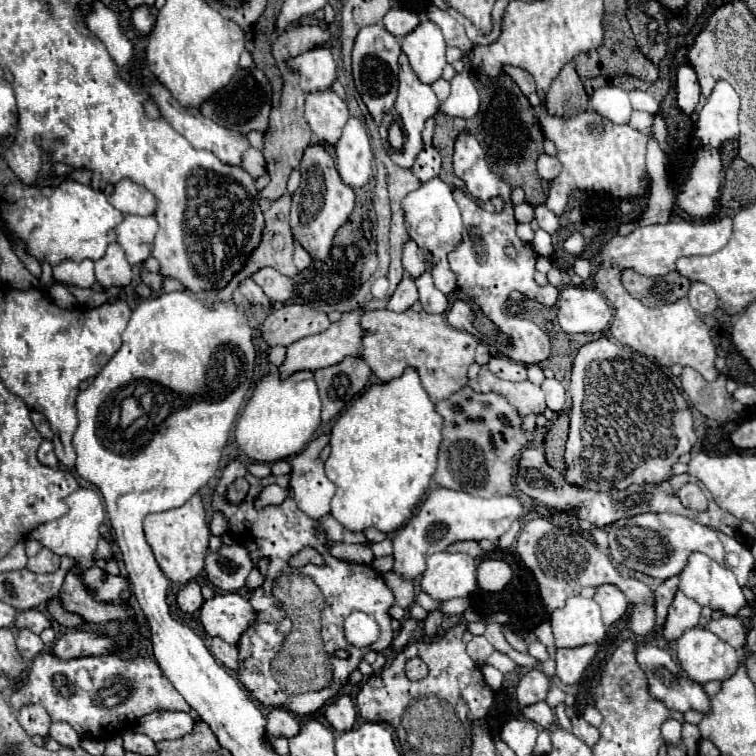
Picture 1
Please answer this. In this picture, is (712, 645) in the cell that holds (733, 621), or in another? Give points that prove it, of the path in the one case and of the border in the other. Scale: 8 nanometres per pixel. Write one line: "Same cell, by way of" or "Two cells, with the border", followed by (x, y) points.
Two cells, with the border (703, 625), (707, 630), (719, 636), (721, 640), (728, 642), (741, 654)

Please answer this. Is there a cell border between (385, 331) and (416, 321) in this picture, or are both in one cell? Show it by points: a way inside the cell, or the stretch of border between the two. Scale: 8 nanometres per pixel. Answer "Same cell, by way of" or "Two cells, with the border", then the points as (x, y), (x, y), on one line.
Same cell, by way of (396, 334)

